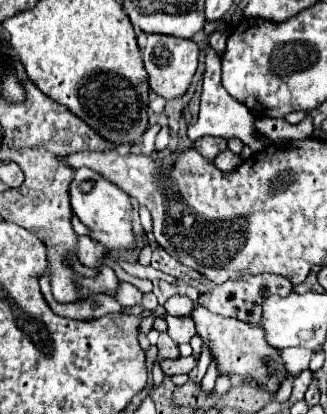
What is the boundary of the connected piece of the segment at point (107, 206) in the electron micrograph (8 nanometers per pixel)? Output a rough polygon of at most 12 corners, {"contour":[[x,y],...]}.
{"contour":[[92,169],[74,173],[72,211],[110,251],[136,249],[130,197]]}

